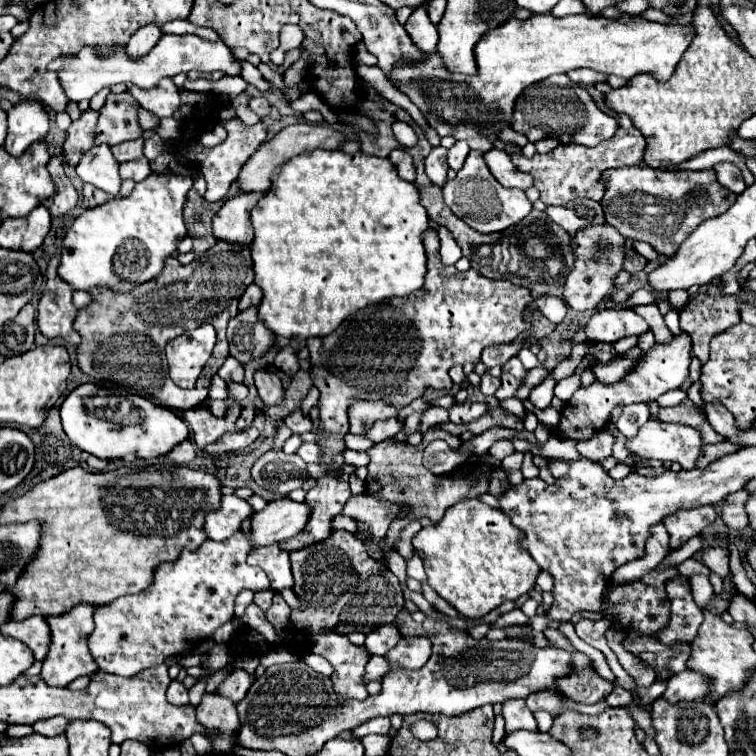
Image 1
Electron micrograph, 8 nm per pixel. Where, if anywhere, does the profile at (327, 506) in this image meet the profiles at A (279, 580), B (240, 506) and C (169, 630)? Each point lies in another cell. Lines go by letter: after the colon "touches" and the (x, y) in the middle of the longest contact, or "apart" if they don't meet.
A: touches (282, 548)
B: apart
C: touches (300, 529)

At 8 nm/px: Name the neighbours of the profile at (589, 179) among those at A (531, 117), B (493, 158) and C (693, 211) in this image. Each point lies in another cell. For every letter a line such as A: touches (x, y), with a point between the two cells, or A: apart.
A: touches (597, 144)
B: touches (518, 168)
C: touches (611, 168)

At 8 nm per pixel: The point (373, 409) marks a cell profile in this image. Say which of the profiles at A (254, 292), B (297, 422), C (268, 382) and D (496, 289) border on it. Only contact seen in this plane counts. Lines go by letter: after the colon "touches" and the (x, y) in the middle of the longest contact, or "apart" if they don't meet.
A: apart
B: apart
C: apart
D: touches (368, 399)

